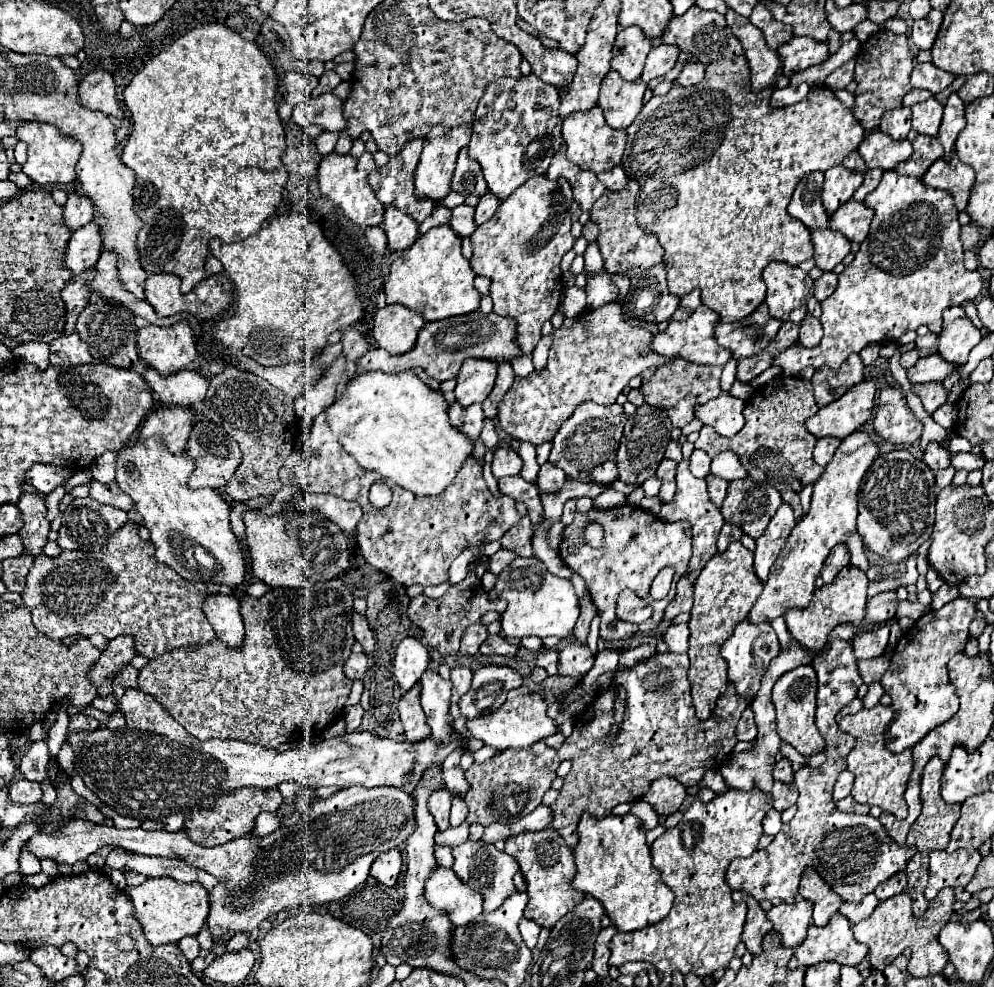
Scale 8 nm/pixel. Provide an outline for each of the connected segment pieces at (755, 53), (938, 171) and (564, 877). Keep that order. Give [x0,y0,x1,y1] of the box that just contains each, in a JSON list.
[[725,9,779,91],[923,157,973,211],[505,827,585,929]]

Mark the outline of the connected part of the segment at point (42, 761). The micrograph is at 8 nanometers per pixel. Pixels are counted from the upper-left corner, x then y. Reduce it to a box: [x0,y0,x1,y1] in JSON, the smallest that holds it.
[19,741,51,783]

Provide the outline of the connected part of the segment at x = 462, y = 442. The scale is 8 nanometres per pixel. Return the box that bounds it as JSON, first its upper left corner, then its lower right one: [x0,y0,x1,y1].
[327,371,473,497]

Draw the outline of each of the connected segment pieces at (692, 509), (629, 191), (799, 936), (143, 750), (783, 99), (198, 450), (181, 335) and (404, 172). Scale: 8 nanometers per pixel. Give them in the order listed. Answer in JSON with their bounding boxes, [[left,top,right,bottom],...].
[[659,461,723,581],[589,181,663,277],[767,901,811,947],[69,689,465,831],[771,83,809,107],[185,417,241,489],[137,321,197,375],[367,139,437,223]]

